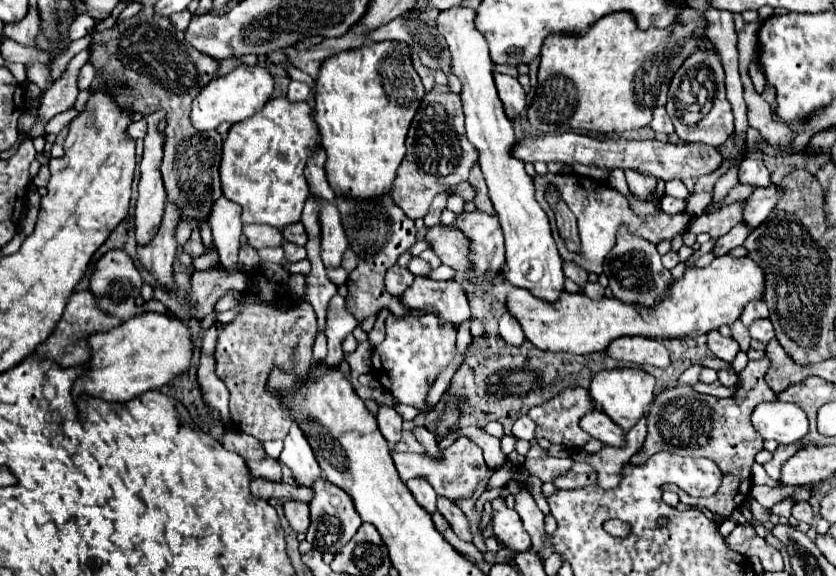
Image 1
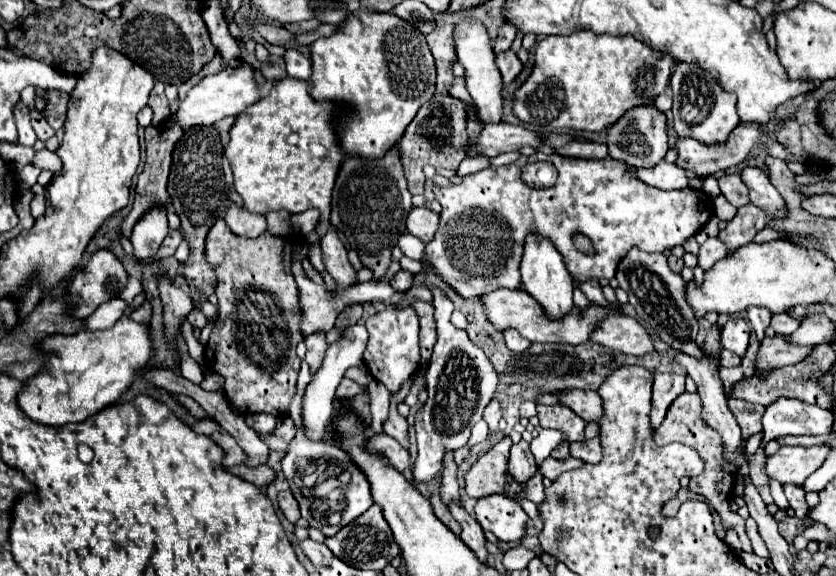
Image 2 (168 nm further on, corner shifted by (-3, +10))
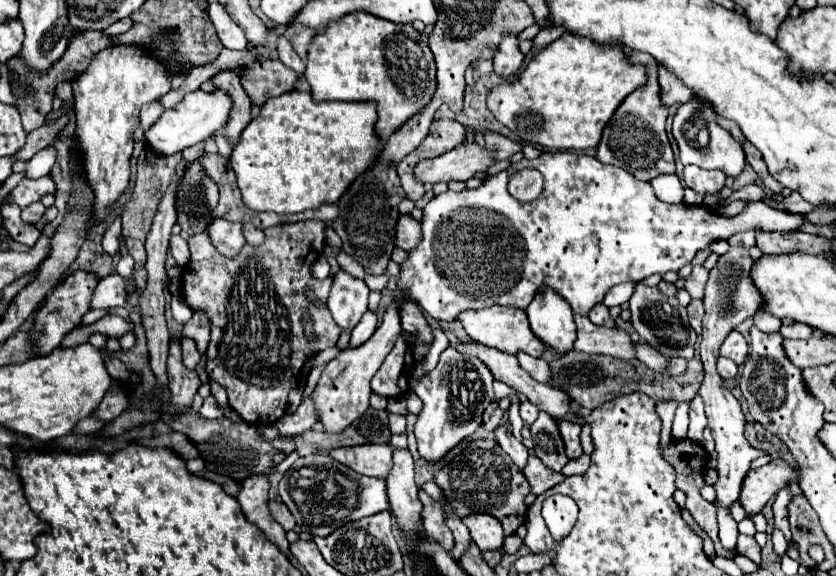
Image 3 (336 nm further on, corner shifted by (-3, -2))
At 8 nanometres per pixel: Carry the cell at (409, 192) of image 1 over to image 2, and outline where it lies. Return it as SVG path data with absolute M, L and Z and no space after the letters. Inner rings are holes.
M435 94L427 104L423 104L407 126L399 146L401 146L401 162L405 166L405 178L409 182L411 194L423 194L423 166L431 164L435 168L449 168L457 170L463 160L463 144L467 142L465 132L465 102L457 100L449 94Z

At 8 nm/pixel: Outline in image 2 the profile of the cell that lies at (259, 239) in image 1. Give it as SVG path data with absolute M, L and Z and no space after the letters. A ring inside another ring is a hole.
M231 204L227 208L225 224L235 236L243 236L243 238L257 238L267 230L267 222L263 216L247 212L245 208L239 208L237 204Z

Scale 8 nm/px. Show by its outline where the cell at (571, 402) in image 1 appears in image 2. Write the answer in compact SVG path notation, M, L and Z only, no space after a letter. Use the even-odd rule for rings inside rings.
M537 406L537 416L539 416L539 424L543 428L561 430L567 442L583 440L585 420L579 418L571 408L567 408L567 406Z

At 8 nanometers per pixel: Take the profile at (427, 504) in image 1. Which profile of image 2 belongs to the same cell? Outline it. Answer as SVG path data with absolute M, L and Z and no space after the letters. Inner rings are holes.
M433 290L433 308L437 320L437 344L427 368L427 402L415 414L417 432L417 460L413 468L415 482L429 484L443 468L443 456L447 450L457 450L467 444L471 428L481 420L485 406L491 402L493 392L499 384L499 376L485 356L467 336L465 330L457 330L451 324L453 302L439 290Z

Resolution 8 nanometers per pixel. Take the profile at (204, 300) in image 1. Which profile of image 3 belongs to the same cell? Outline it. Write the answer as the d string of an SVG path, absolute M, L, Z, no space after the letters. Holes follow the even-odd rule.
M183 338L183 340L181 340L181 346L183 346L185 366L187 366L187 368L195 368L197 362L201 360L201 354L199 354L199 350L197 350L197 346L195 346L195 340Z

